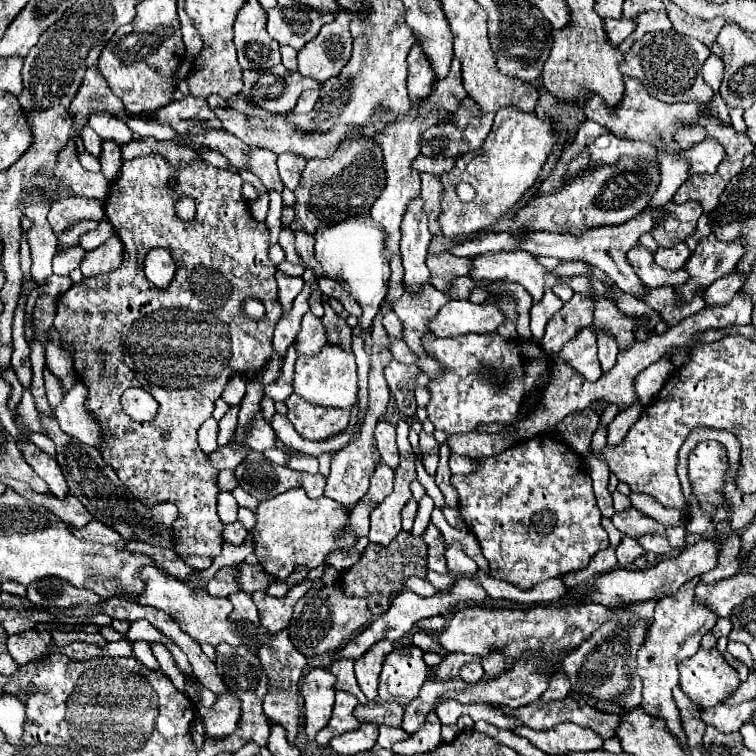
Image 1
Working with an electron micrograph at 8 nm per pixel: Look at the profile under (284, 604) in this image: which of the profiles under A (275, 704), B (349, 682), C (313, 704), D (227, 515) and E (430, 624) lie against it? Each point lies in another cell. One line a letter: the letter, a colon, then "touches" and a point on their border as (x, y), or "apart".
A: touches (278, 631)
B: apart
C: apart
D: apart
E: apart

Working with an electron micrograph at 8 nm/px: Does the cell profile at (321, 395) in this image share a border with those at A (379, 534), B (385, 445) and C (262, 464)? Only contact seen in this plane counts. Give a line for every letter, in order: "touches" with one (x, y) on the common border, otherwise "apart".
A: apart
B: apart
C: apart

